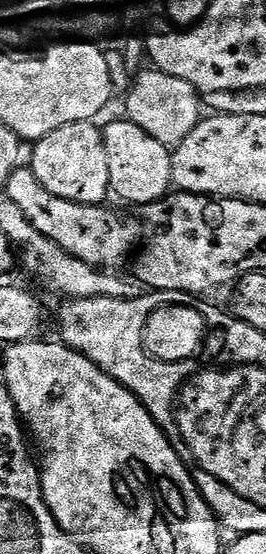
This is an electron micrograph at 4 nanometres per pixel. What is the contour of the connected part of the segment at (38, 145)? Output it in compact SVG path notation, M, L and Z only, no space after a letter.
M94 122L65 125L34 144L35 152L31 155L29 166L32 173L37 177L37 181L41 181L41 185L45 185L45 189L49 189L49 193L53 193L57 197L65 197L74 203L99 205L106 200L103 198L109 195L111 191L109 161L105 153L102 130L98 126L95 128L95 126Z

